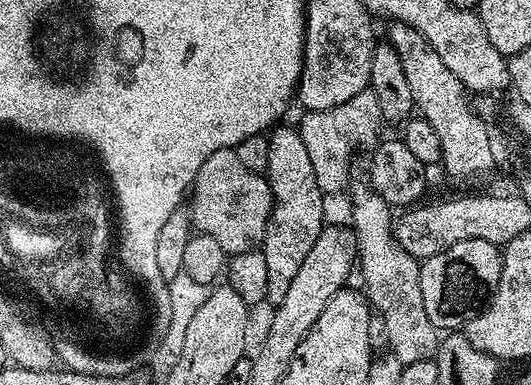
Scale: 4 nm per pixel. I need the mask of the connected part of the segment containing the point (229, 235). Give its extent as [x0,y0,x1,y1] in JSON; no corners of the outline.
[188,148,273,254]

